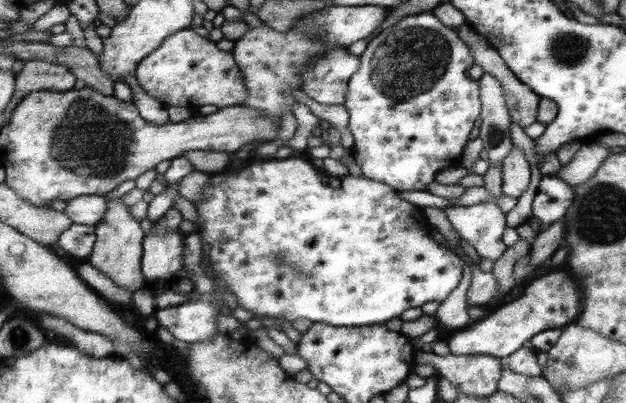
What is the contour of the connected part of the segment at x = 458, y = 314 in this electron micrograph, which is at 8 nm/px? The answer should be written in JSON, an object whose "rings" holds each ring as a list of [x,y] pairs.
{"rings":[[[463,263],[463,280],[460,281],[459,287],[440,303],[435,312],[436,325],[441,326],[444,332],[463,330],[466,323],[470,322],[470,316],[467,314],[467,290],[471,280],[471,268],[468,263]]]}

